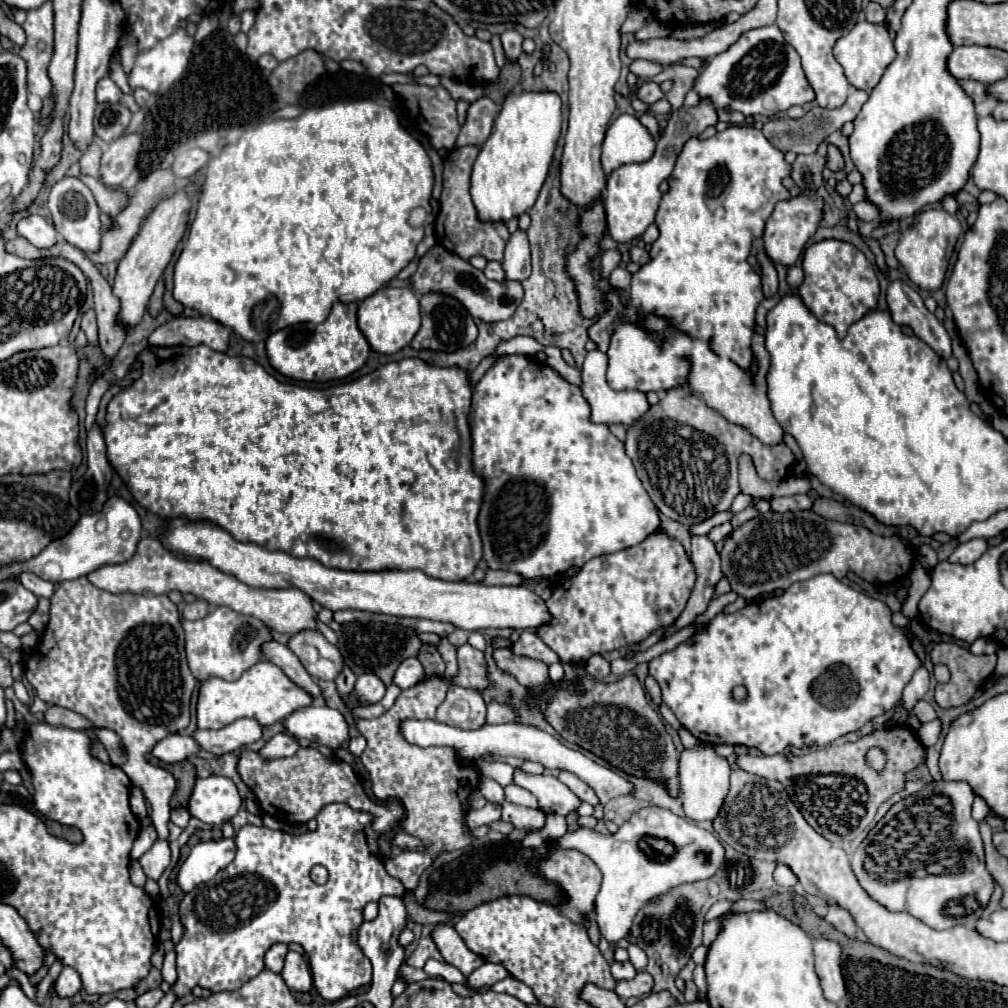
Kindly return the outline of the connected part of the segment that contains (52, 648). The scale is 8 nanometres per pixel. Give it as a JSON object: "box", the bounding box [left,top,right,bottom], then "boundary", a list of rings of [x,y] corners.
{"box":[26,578,196,840],"boundary":[[[76,578],[76,580],[68,580],[68,582],[62,582],[58,586],[58,590],[52,594],[50,598],[50,622],[40,638],[40,646],[32,652],[32,656],[28,658],[26,662],[26,678],[28,682],[36,688],[36,694],[38,698],[42,698],[44,702],[48,704],[56,704],[56,706],[62,706],[62,708],[68,708],[68,710],[74,710],[86,718],[90,718],[90,722],[94,722],[94,726],[102,726],[102,728],[108,728],[108,730],[114,730],[126,750],[128,750],[128,762],[124,766],[120,766],[130,782],[134,786],[140,786],[140,790],[144,792],[146,800],[150,802],[150,808],[152,808],[152,814],[150,814],[150,820],[154,822],[156,826],[156,832],[158,832],[158,838],[160,840],[168,840],[170,832],[168,832],[168,822],[170,822],[170,796],[176,788],[176,780],[174,776],[168,772],[168,770],[162,770],[158,766],[152,766],[152,764],[146,764],[146,752],[150,752],[154,748],[154,744],[158,744],[160,740],[164,740],[166,736],[170,734],[176,734],[184,728],[188,728],[190,724],[190,698],[192,698],[192,692],[196,688],[196,678],[190,674],[190,668],[188,668],[188,662],[186,662],[186,654],[184,654],[184,630],[182,630],[182,624],[180,624],[180,614],[178,614],[178,608],[176,604],[168,598],[168,596],[154,596],[154,594],[132,594],[132,592],[124,592],[124,594],[112,594],[112,592],[106,592],[106,590],[100,590],[96,588],[88,578]]]}

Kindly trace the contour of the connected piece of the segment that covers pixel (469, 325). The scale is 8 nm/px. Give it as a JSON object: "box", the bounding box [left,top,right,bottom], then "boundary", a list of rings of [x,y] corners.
{"box":[410,294,478,352],"boundary":[[[424,294],[420,298],[420,312],[422,312],[422,326],[414,336],[414,340],[410,342],[414,350],[430,348],[442,352],[456,352],[470,346],[478,336],[478,328],[470,318],[470,314],[462,310],[460,302],[454,302],[454,298],[446,298],[446,294]]]}

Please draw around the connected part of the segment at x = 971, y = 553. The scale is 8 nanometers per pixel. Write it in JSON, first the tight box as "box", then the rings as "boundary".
{"box":[950,538,988,564],"boundary":[[[974,538],[968,542],[958,544],[958,548],[950,554],[950,562],[962,562],[962,564],[970,564],[974,560],[978,560],[984,552],[988,550],[988,540],[986,538]]]}

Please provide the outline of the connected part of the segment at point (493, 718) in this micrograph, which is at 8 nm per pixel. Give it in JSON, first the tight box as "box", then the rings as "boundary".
{"box":[488,702,516,724],"boundary":[[[490,702],[488,704],[488,724],[508,724],[514,722],[516,712],[508,704],[500,702]]]}

